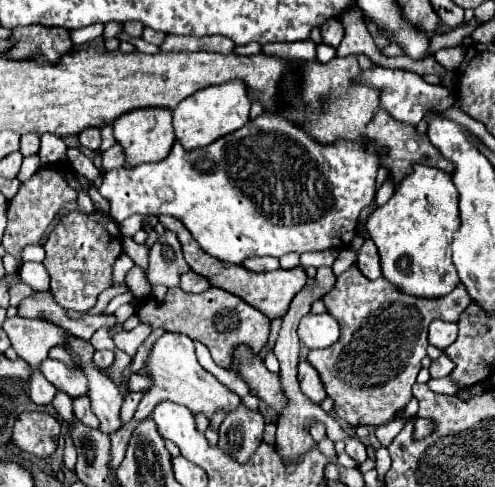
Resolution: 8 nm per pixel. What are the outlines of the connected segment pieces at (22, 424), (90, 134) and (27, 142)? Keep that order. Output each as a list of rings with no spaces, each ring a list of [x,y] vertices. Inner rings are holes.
[[[21,413],[13,427],[13,443],[35,457],[49,457],[61,435],[61,423],[49,413]]]
[[[95,127],[85,129],[85,131],[79,135],[79,143],[81,143],[83,147],[89,147],[89,149],[97,151],[99,145],[101,145],[101,131],[95,129]]]
[[[23,135],[21,137],[21,153],[27,157],[27,155],[35,155],[37,153],[37,149],[39,149],[39,145],[37,145],[37,135]]]

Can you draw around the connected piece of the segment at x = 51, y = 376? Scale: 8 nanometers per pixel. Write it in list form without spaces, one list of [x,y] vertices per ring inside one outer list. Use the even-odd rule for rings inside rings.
[[[45,359],[39,371],[57,387],[57,391],[67,393],[71,399],[87,395],[87,377],[79,367],[69,367],[57,359]]]

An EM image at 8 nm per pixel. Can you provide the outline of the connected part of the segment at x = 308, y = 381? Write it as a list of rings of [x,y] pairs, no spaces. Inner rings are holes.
[[[305,359],[299,363],[299,383],[301,383],[301,391],[315,403],[321,403],[325,399],[325,387],[319,379],[319,373],[315,371],[315,367],[311,367],[311,363]]]

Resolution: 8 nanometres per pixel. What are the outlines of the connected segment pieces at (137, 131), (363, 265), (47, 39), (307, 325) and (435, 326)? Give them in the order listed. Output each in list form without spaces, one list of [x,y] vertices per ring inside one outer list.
[[[137,109],[121,115],[113,123],[113,137],[123,147],[125,153],[125,167],[137,167],[141,163],[161,161],[169,155],[175,133],[171,125],[171,111],[169,109]]]
[[[367,239],[363,243],[363,247],[359,249],[359,261],[357,261],[359,271],[363,271],[363,275],[367,279],[379,279],[381,277],[381,267],[379,267],[379,255],[377,255],[377,247],[375,243],[371,243],[371,239]]]
[[[15,27],[13,37],[15,47],[5,53],[5,57],[31,57],[31,55],[45,55],[49,61],[59,61],[61,55],[69,53],[73,43],[69,39],[69,31],[63,27]]]
[[[307,313],[299,323],[299,339],[309,349],[331,347],[339,339],[339,323],[329,313]]]
[[[435,319],[429,325],[429,343],[437,349],[445,351],[453,341],[457,339],[457,323],[447,323],[441,319]]]

